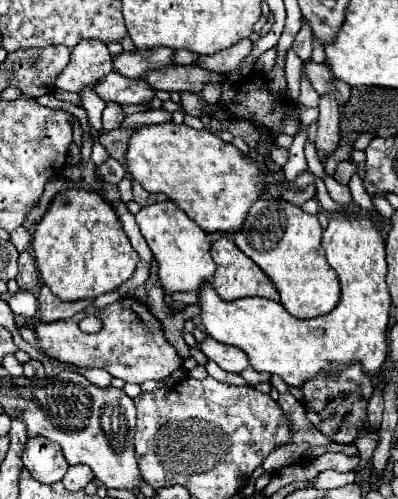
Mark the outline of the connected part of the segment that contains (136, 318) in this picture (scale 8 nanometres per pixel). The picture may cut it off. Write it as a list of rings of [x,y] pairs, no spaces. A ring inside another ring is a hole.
[[[126,297],[104,309],[94,309],[94,315],[98,315],[104,323],[102,331],[96,335],[80,331],[78,323],[86,315],[88,315],[88,311],[82,311],[66,321],[54,321],[54,323],[44,323],[44,321],[32,319],[28,323],[28,327],[36,333],[38,345],[46,355],[50,355],[58,361],[72,363],[76,367],[104,369],[112,377],[122,379],[124,383],[140,385],[148,379],[162,381],[168,375],[172,375],[176,369],[182,367],[182,359],[178,357],[176,349],[166,341],[160,321],[138,299]]]

